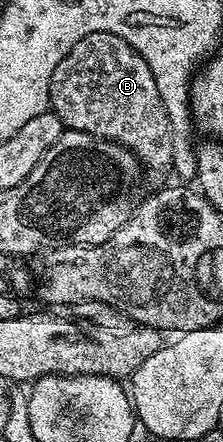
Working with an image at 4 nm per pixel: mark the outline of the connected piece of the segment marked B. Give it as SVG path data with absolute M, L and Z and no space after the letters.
M90 32L76 41L74 47L55 65L50 77L51 112L58 115L65 128L94 135L103 141L126 146L144 164L145 172L158 177L172 170L173 148L170 142L169 116L162 104L158 85L146 61L121 36L113 32Z

